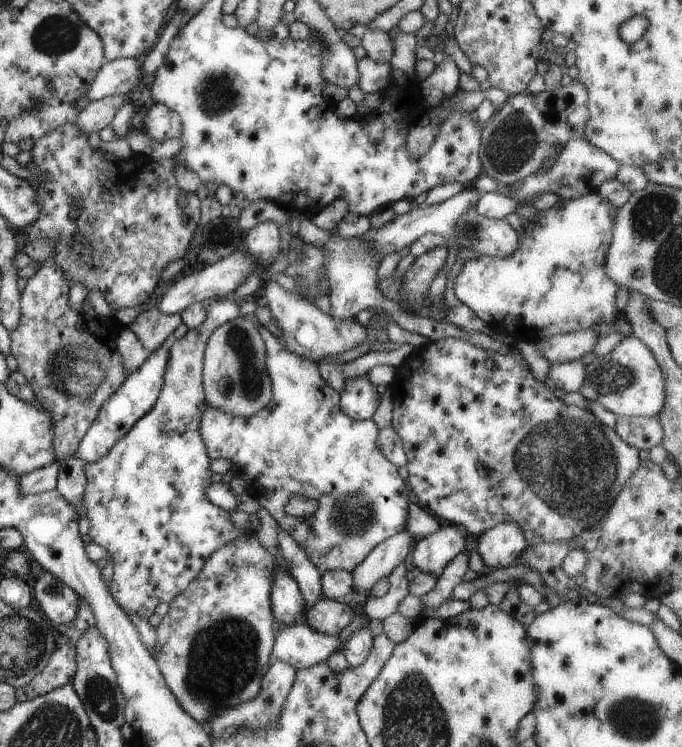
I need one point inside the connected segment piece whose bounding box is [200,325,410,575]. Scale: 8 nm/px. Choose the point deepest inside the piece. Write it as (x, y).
(302, 443)

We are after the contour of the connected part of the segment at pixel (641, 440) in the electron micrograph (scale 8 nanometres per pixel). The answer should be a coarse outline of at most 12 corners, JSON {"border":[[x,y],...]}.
{"border":[[619,416],[615,432],[637,451],[662,443],[659,416]]}

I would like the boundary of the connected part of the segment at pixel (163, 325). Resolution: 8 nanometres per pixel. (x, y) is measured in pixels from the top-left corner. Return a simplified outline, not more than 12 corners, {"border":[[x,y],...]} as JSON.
{"border":[[140,313],[126,327],[146,350],[156,351],[176,328],[180,313]]}

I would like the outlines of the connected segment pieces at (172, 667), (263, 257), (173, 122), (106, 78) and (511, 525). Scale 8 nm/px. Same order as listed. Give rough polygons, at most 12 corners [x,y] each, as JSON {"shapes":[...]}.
{"shapes":[[[255,532],[170,602],[152,654],[194,721],[260,694],[272,570]],[[262,222],[244,240],[246,254],[268,267],[281,254],[276,222]],[[155,101],[143,130],[151,140],[180,137],[181,118]],[[121,57],[98,70],[83,96],[128,96],[142,87],[142,58]],[[500,522],[478,538],[484,565],[501,569],[529,546],[516,522]]]}

